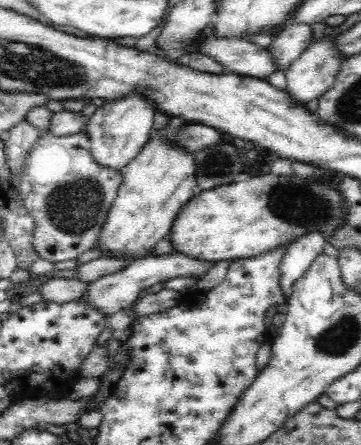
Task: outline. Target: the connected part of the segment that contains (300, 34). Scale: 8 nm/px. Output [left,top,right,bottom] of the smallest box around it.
[265,24,313,71]

